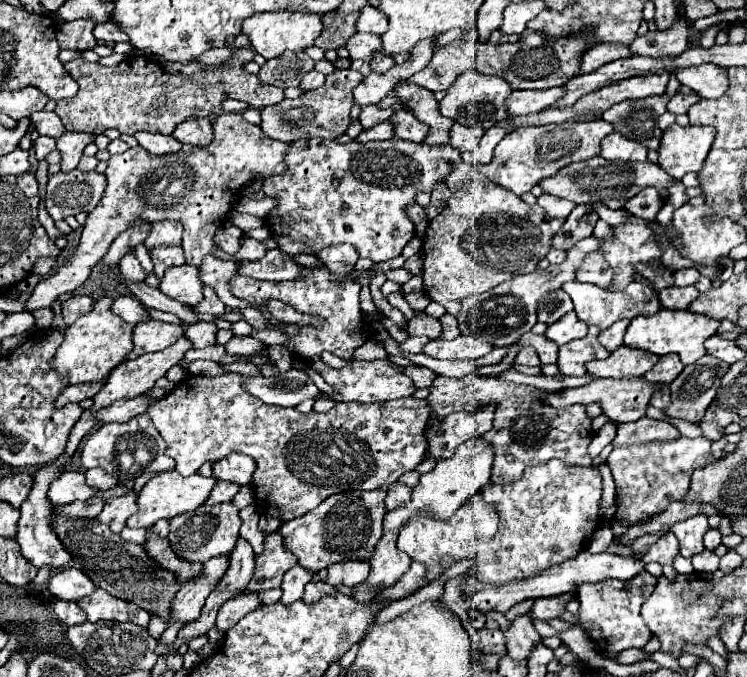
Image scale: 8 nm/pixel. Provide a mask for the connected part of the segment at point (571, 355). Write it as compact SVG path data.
M588 326L588 334L584 338L560 346L558 362L556 362L558 368L560 368L560 374L564 374L564 376L584 376L586 374L584 364L588 360L600 360L600 358L606 358L610 354L598 342L598 334L600 334L600 328Z

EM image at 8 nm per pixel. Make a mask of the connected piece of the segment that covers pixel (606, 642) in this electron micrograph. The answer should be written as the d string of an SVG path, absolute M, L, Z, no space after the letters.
M648 572L634 576L632 580L602 580L596 584L580 584L576 596L580 600L578 618L582 620L582 630L596 642L604 656L614 658L624 648L642 648L650 638L646 624L640 620L640 606L652 594L656 578Z

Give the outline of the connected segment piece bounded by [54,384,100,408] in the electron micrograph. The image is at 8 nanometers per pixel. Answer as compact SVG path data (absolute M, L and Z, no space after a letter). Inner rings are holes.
M76 384L76 386L66 386L66 388L60 392L60 398L54 400L54 406L56 406L56 408L62 408L62 406L68 404L68 402L80 402L80 400L84 400L84 398L94 396L98 390L100 390L100 384Z

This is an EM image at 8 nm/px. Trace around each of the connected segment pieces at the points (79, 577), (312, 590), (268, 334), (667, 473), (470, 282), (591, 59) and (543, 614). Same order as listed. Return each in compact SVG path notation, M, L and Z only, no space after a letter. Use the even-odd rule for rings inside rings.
M64 568L62 572L56 572L48 586L48 594L62 598L62 600L72 600L78 602L80 598L92 594L96 590L96 584L78 568Z
M310 582L308 586L306 586L306 594L304 594L304 598L302 598L302 602L304 604L308 604L308 606L312 606L312 604L316 604L316 600L322 600L324 596L328 596L328 594L336 594L338 590L334 588L334 586L330 586L330 584L326 584L326 582Z
M254 330L252 336L258 338L258 340L262 340L266 346L272 346L272 344L288 344L290 342L290 336L284 334L282 330Z
M680 436L668 442L642 442L642 444L614 448L608 456L608 466L612 470L616 488L620 492L616 522L612 524L614 536L622 536L628 530L628 526L638 524L658 512L664 512L670 502L682 500L688 494L692 472L696 468L714 462L714 454L710 446L712 442L704 436L698 438Z
M468 182L462 186L462 190L454 192L446 208L428 222L424 236L424 292L430 296L430 300L442 304L450 316L458 318L464 298L488 292L518 274L534 272L538 262L552 248L552 240L562 224L562 218L546 218L546 212L538 204L528 206L498 184Z
M600 44L600 48L592 48L592 52L586 52L582 56L580 70L574 76L590 74L608 62L614 62L618 58L628 58L628 56L630 56L628 48L620 48L620 44Z
M568 592L564 596L552 598L552 600L534 600L534 606L528 610L528 616L536 618L536 620L558 618L566 610L566 602L573 598L575 598L575 593Z

